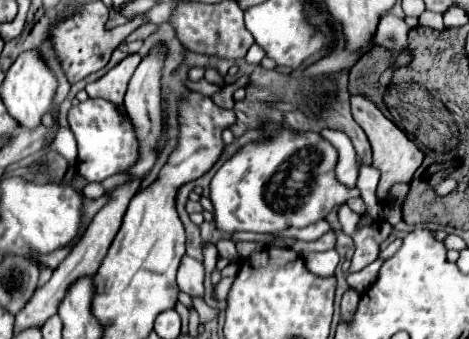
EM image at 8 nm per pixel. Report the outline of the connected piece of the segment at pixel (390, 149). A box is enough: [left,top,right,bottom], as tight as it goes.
[350,95,424,205]

